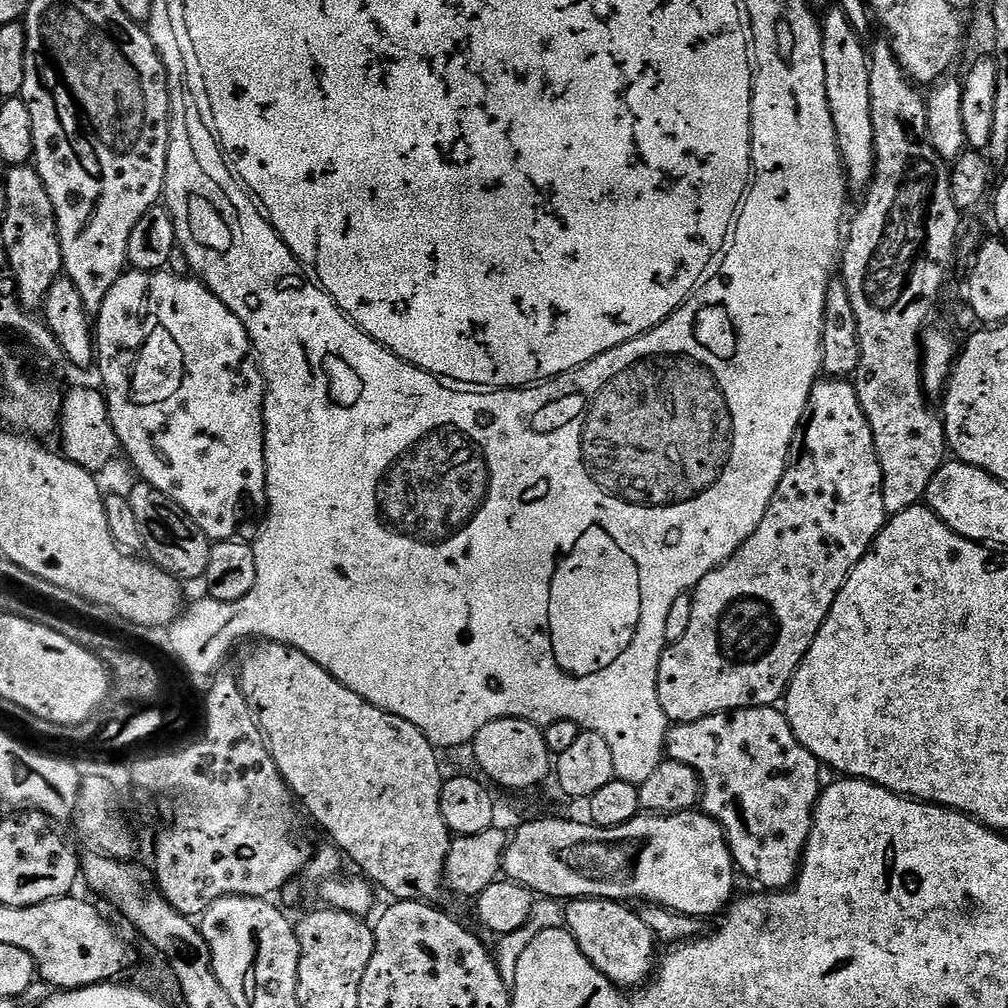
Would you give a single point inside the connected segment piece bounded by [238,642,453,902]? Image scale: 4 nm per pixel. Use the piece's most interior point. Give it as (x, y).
(372, 780)

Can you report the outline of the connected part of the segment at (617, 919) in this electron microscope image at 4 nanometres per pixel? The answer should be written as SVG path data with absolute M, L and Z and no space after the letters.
M574 900L564 909L564 923L572 936L572 942L580 947L581 954L605 979L621 990L635 990L641 987L653 975L654 961L658 956L652 932L646 930L640 916L628 908L631 907L627 903L615 900Z

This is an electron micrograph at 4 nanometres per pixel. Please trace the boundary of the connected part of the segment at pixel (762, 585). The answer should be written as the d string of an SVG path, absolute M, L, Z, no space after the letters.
M820 378L817 379L816 385L812 387L810 398L806 402L806 410L802 414L802 422L798 422L798 430L792 439L792 451L788 454L788 465L784 468L782 474L782 482L778 482L778 490L774 494L774 498L770 502L770 506L766 510L766 514L762 518L762 522L758 522L758 530L754 530L754 534L750 534L750 538L741 548L731 556L729 560L725 560L713 572L706 574L706 578L702 578L702 582L694 588L691 593L692 609L690 610L690 626L686 626L686 634L682 634L682 638L678 638L678 642L668 644L664 649L664 655L660 658L658 666L658 706L662 706L662 714L666 714L666 718L673 725L689 724L690 722L698 722L698 718L706 718L713 716L719 712L733 712L739 708L770 708L779 705L785 699L789 683L793 674L796 672L796 667L802 662L802 658L810 650L810 646L814 642L814 638L818 634L818 630L823 626L824 619L830 614L830 610L834 606L837 594L842 590L842 586L848 581L848 575L854 570L854 566L858 566L858 562L871 548L876 540L876 535L884 529L886 523L886 513L884 511L884 499L882 498L882 470L880 469L880 459L876 453L874 446L874 434L870 430L870 422L866 422L866 414L862 410L862 406L858 402L858 394L856 393L855 383L849 382L844 378Z

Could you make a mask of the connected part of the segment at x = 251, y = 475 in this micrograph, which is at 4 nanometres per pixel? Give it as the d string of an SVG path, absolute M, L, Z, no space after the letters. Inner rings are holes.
M133 270L125 271L124 275L120 277L118 282L114 282L114 286L110 290L110 294L106 294L106 298L102 302L100 311L94 320L94 356L98 361L98 368L100 364L100 380L102 385L102 391L104 398L108 402L108 416L112 420L112 425L116 431L117 438L120 439L120 447L128 456L132 459L132 464L136 467L136 472L141 481L150 486L154 486L154 490L158 490L162 494L166 494L166 498L170 498L174 503L181 508L185 514L192 518L195 524L198 525L208 536L208 539L213 542L219 542L222 540L233 539L237 535L236 527L240 524L240 519L244 516L244 503L247 502L251 496L265 495L264 487L266 486L266 465L264 464L264 375L260 373L259 363L252 351L252 343L250 338L246 334L246 328L242 326L242 322L238 322L236 315L219 300L211 290L201 284L199 279L189 278L187 275L173 275L167 270L161 270L157 272L137 272ZM156 396L172 396L172 408L159 408L158 405L152 404L156 400Z

